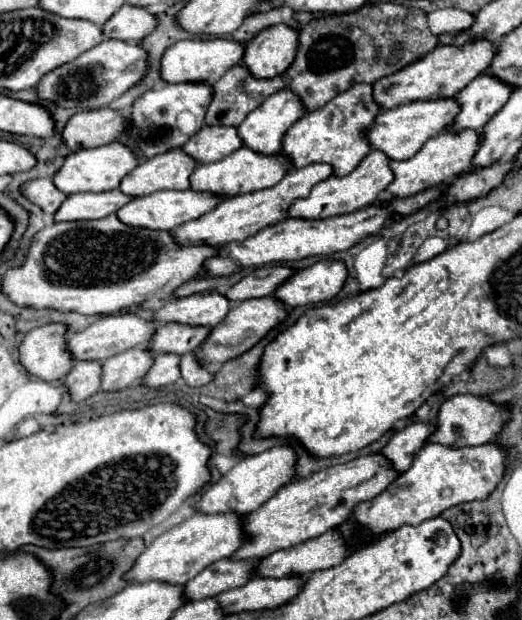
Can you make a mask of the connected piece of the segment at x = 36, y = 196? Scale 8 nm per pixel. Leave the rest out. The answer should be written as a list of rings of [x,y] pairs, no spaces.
[[[37,178],[37,180],[33,180],[33,182],[27,182],[27,184],[25,184],[25,194],[27,194],[27,198],[29,198],[33,204],[41,206],[43,212],[45,212],[45,214],[51,214],[51,216],[59,210],[61,202],[65,202],[65,198],[67,198],[67,196],[53,184],[51,178]]]

